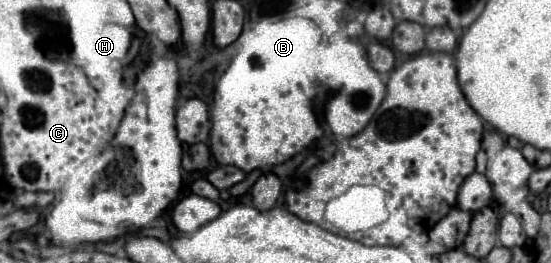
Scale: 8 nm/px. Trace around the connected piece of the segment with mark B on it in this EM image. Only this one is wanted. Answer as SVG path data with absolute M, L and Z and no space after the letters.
M287 16L283 20L277 20L275 24L259 26L259 34L255 32L249 40L245 40L239 46L239 50L237 50L235 58L231 60L229 68L225 70L225 74L217 82L213 108L211 108L209 146L211 146L211 152L213 152L213 156L219 164L237 166L243 172L251 172L251 170L257 170L257 168L263 168L263 166L277 166L277 164L283 164L285 160L289 160L291 156L295 156L297 152L301 152L309 142L313 142L315 138L319 138L323 134L323 130L317 122L317 116L313 112L313 104L315 104L315 96L313 96L313 50L319 46L319 42L321 42L321 32L319 32L319 26L313 20L307 20L307 18L301 18L301 16Z

